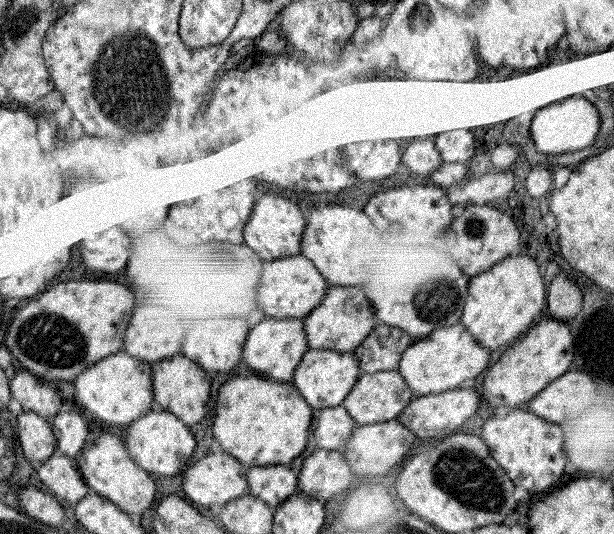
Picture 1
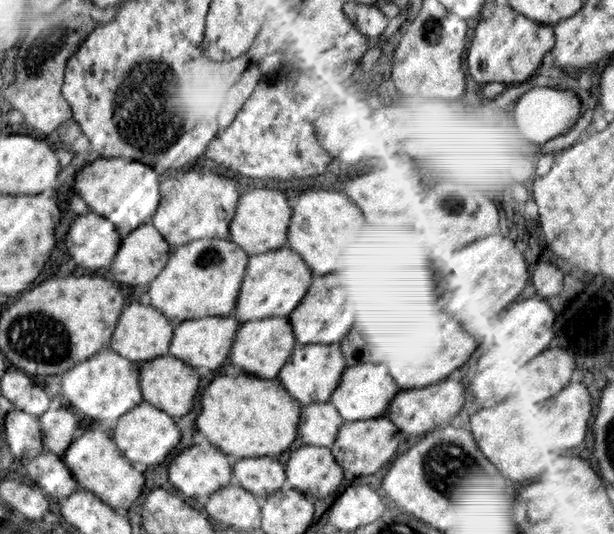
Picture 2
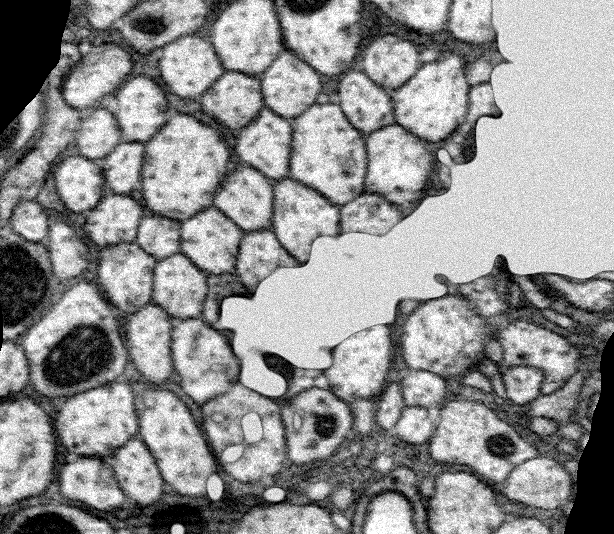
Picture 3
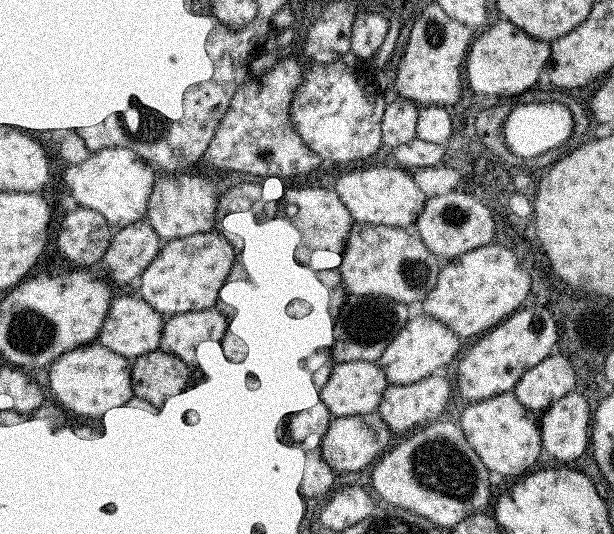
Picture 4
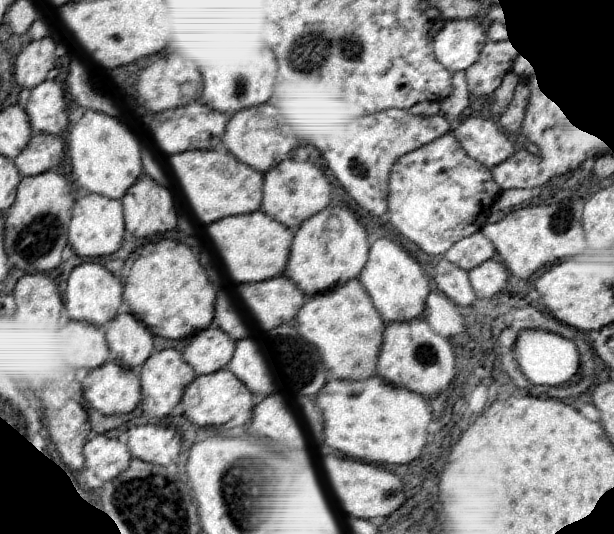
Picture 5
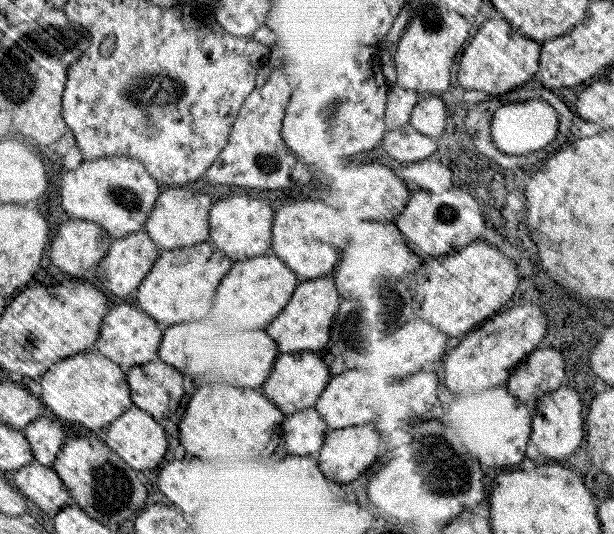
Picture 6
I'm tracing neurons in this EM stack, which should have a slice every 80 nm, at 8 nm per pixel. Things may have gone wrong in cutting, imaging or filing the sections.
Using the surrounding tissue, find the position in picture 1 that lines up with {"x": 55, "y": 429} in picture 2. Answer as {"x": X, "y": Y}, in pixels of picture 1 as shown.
{"x": 64, "y": 434}

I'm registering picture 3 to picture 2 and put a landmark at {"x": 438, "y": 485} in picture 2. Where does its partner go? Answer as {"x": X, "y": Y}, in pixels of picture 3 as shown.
{"x": 72, "y": 340}

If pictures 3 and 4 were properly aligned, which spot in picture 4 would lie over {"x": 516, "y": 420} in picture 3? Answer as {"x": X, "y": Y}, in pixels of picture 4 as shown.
{"x": 406, "y": 28}

